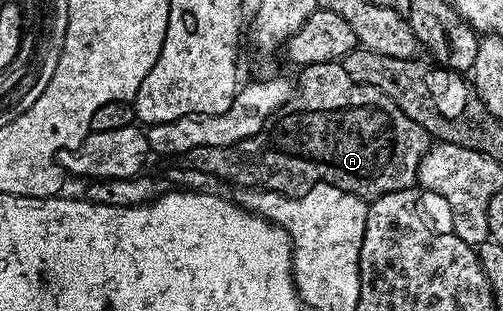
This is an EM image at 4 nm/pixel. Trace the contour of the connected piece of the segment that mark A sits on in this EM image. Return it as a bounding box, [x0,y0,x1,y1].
[171,61,430,200]

